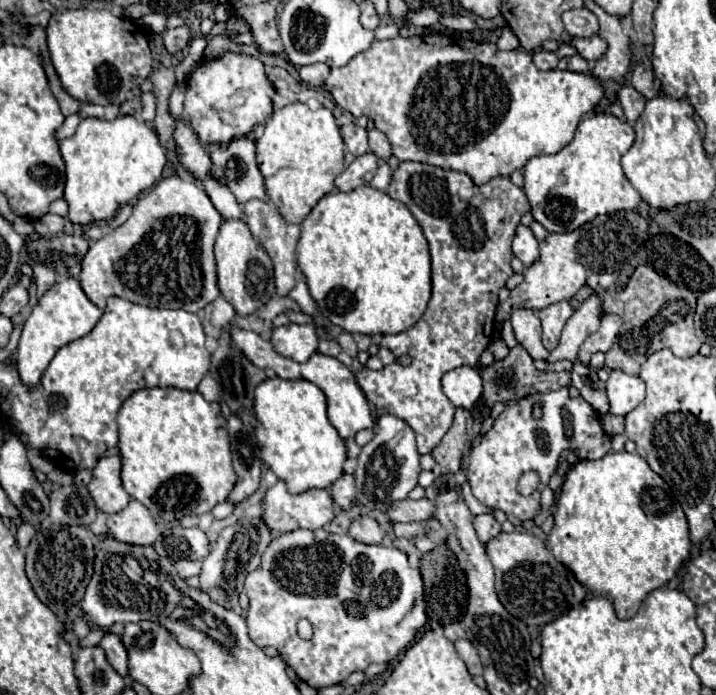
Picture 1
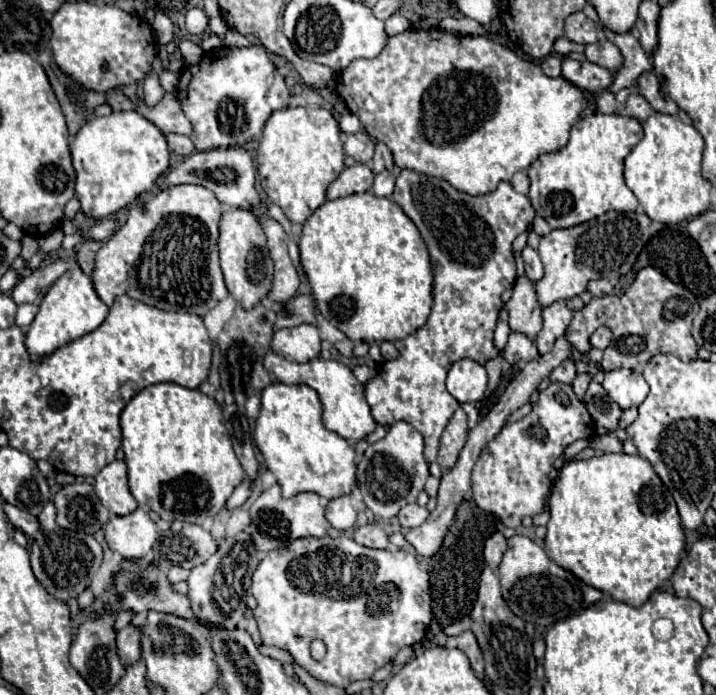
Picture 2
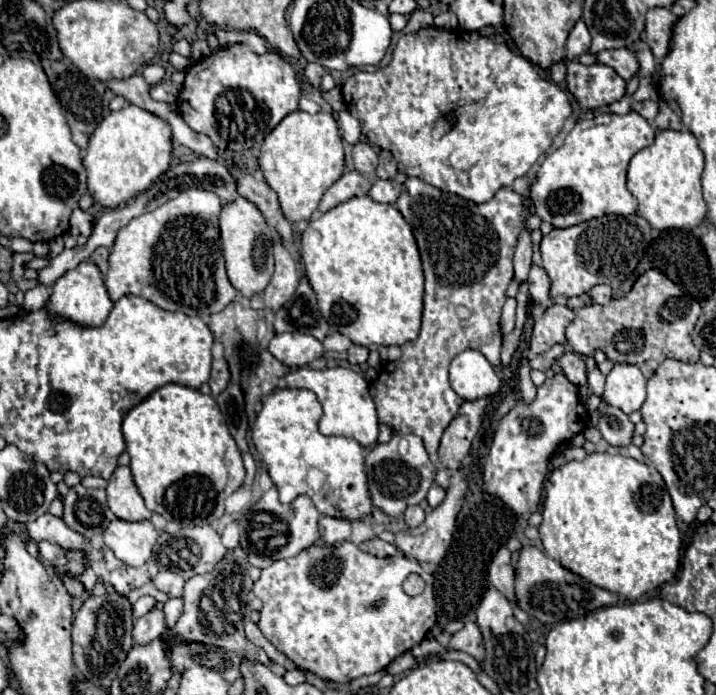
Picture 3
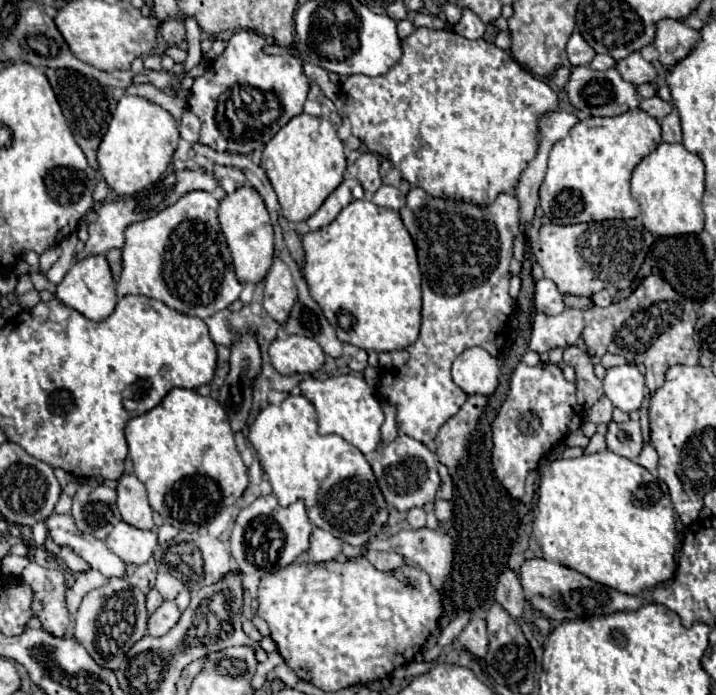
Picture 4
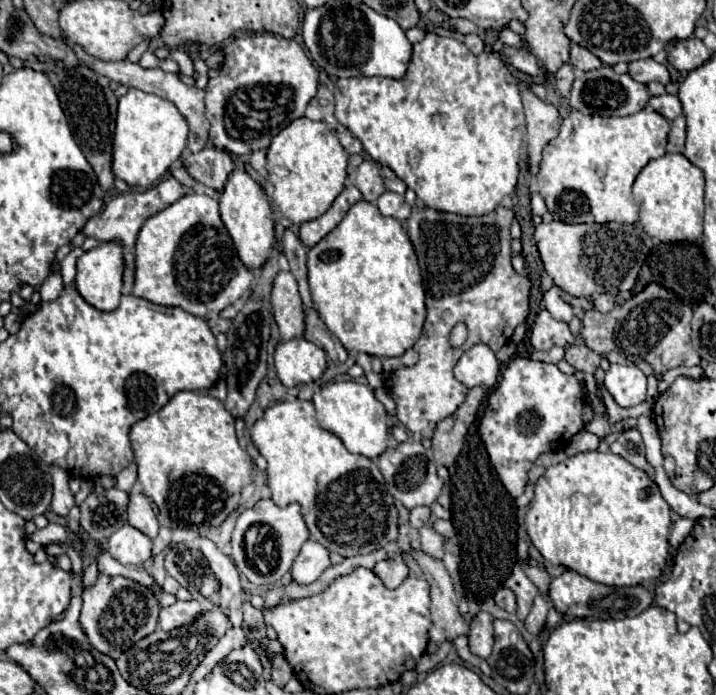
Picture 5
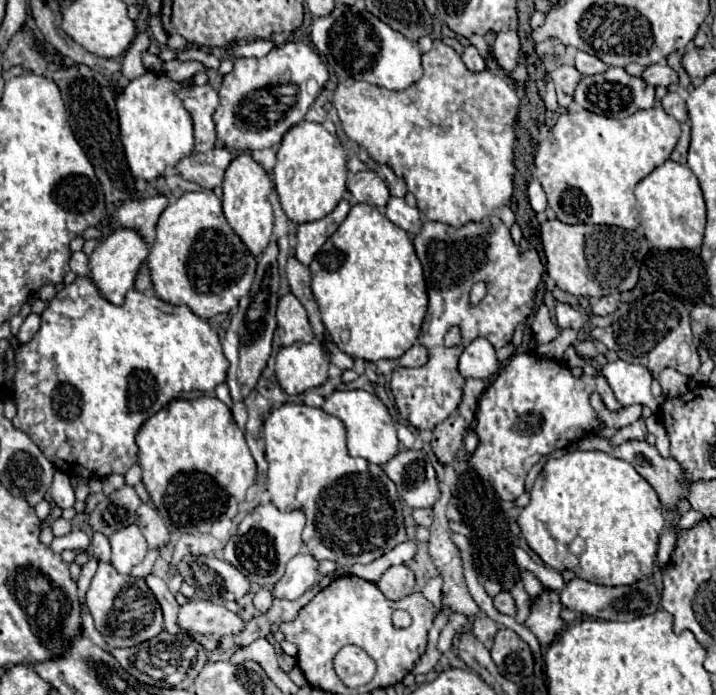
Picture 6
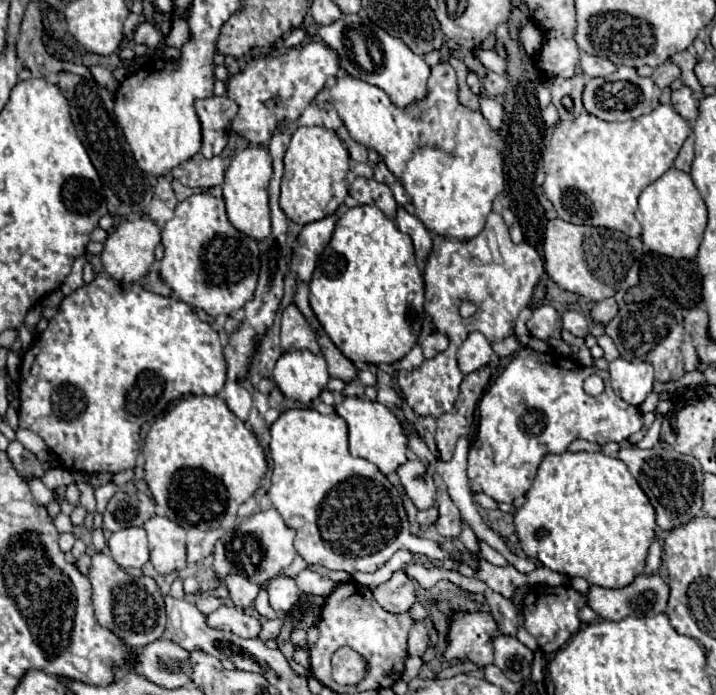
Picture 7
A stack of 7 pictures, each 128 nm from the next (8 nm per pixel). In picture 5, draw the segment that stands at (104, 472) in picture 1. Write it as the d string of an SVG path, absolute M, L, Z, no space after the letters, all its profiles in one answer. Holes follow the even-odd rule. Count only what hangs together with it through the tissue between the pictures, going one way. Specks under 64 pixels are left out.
M130 494L128 522L142 534L146 534L150 540L158 536L158 518L150 506L150 500L144 494Z

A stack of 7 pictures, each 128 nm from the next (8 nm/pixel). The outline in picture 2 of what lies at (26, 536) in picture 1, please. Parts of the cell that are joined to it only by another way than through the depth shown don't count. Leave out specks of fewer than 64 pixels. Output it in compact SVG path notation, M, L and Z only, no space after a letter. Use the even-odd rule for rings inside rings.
M48 502L48 504L44 506L44 510L40 512L38 520L40 520L40 526L42 526L46 532L50 532L50 530L56 526L56 506L54 506L52 502Z

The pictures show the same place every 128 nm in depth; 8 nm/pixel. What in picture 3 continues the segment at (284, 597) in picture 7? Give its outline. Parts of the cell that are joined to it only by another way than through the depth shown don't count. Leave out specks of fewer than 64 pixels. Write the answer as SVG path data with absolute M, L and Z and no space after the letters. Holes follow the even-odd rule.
M322 516L320 522L318 522L320 540L326 546L332 546L336 542L350 540L350 528L352 528L352 524L348 524L348 520L332 520L332 518Z

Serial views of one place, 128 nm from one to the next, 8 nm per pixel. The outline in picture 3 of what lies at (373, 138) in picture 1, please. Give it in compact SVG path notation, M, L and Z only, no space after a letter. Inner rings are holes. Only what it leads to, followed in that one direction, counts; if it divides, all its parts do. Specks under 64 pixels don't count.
M382 150L380 152L380 164L378 164L378 170L376 170L376 176L382 178L382 180L392 180L396 176L396 160L394 156L388 152L388 150Z

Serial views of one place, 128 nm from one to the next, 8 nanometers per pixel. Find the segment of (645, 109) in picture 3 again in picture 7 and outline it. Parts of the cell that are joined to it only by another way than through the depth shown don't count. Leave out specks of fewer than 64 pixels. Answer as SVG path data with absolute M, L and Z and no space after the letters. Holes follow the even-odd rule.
M682 86L680 90L674 90L670 104L690 124L696 122L696 118L698 118L698 100L694 98L694 92L688 86Z

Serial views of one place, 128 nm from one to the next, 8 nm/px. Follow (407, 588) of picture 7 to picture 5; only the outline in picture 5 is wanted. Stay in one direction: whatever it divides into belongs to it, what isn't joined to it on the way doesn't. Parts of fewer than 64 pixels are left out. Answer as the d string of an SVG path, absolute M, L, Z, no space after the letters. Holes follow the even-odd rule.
M382 560L372 570L390 590L398 588L410 576L410 570L402 560Z

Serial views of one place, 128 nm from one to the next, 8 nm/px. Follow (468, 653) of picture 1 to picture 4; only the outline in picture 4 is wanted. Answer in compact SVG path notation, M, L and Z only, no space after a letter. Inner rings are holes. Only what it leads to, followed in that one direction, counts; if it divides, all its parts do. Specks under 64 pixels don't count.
M476 616L468 622L468 626L458 636L458 642L474 656L484 658L488 652L488 632L486 632L486 620Z

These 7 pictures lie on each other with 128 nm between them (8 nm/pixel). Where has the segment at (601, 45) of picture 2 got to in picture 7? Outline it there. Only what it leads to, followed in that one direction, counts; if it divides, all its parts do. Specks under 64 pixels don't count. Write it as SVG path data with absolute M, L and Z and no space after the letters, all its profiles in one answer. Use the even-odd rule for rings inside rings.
M666 60L662 66L658 66L656 70L654 70L654 74L650 76L660 88L666 88L666 86L670 86L674 80L678 80L680 78L680 68L672 62L672 60Z

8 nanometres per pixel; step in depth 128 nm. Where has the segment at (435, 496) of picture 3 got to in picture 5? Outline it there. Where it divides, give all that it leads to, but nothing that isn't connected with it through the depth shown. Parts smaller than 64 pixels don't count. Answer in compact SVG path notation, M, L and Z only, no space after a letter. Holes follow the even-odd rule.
M434 520L434 526L436 526L436 530L438 530L440 534L450 540L454 540L454 538L456 538L456 531L450 520Z

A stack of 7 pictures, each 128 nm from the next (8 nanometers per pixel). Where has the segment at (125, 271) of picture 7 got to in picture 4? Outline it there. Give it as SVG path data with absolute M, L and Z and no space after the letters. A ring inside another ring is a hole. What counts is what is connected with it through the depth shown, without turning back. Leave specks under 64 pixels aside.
M94 254L94 256L86 256L82 260L78 260L70 272L66 274L66 278L62 280L62 284L56 288L56 298L64 304L68 304L70 308L78 310L80 314L84 314L90 320L104 320L108 318L118 302L116 296L116 286L112 280L112 270L110 264L106 260L104 254Z

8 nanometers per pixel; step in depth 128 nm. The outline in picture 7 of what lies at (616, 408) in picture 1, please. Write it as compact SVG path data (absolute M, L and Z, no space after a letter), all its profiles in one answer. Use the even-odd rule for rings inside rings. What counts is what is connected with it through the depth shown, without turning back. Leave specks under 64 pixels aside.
M618 358L610 362L610 384L614 392L624 398L628 404L640 406L644 398L652 392L654 384L654 368L648 362L628 362Z

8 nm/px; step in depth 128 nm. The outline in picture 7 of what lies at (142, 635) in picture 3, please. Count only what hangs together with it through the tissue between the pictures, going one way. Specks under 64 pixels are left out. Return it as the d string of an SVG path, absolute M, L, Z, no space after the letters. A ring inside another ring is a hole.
M220 606L212 614L208 614L208 624L212 624L212 628L232 630L236 636L242 636L242 638L258 638L262 630L262 624L258 618L248 616L244 610L236 606L230 606L230 608Z

